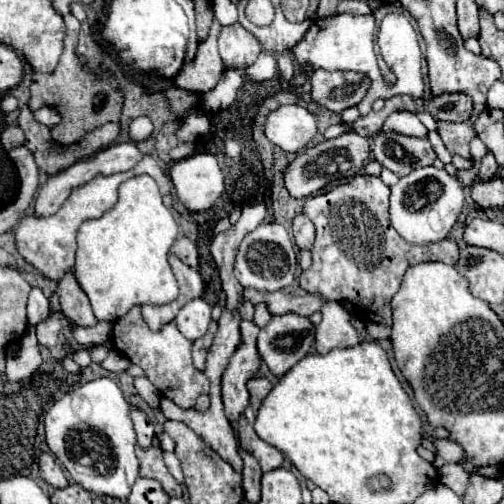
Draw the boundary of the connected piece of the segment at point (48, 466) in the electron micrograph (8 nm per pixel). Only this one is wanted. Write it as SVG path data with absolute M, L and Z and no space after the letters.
M51 454L39 456L39 474L47 484L51 484L55 488L67 488L69 486L65 472L61 470L61 466L55 462L55 458Z

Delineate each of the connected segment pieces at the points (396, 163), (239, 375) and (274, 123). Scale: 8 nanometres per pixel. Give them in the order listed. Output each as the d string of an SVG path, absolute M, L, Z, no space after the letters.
M379 132L371 144L373 158L395 172L399 178L411 174L411 170L431 166L437 160L429 138L403 136L395 132Z
M243 320L240 330L243 334L243 342L231 356L229 366L225 368L223 380L221 380L225 414L231 422L235 422L243 414L243 410L249 406L247 380L251 380L261 366L261 358L259 358L257 346L255 346L259 328L253 322Z
M299 104L279 106L265 120L265 136L285 152L297 152L317 134L313 114Z

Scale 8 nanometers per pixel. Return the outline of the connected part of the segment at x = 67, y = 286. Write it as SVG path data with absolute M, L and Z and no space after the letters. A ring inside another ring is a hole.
M67 272L65 278L59 280L57 296L59 296L59 302L61 302L63 314L65 314L75 326L95 326L95 324L97 324L97 318L93 316L89 298L87 298L87 294L81 290L81 286L77 284L73 272Z

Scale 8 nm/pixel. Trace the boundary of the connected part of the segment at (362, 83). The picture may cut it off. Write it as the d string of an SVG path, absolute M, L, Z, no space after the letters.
M315 70L311 76L311 98L333 112L343 112L349 106L357 106L369 86L371 80L359 72Z

